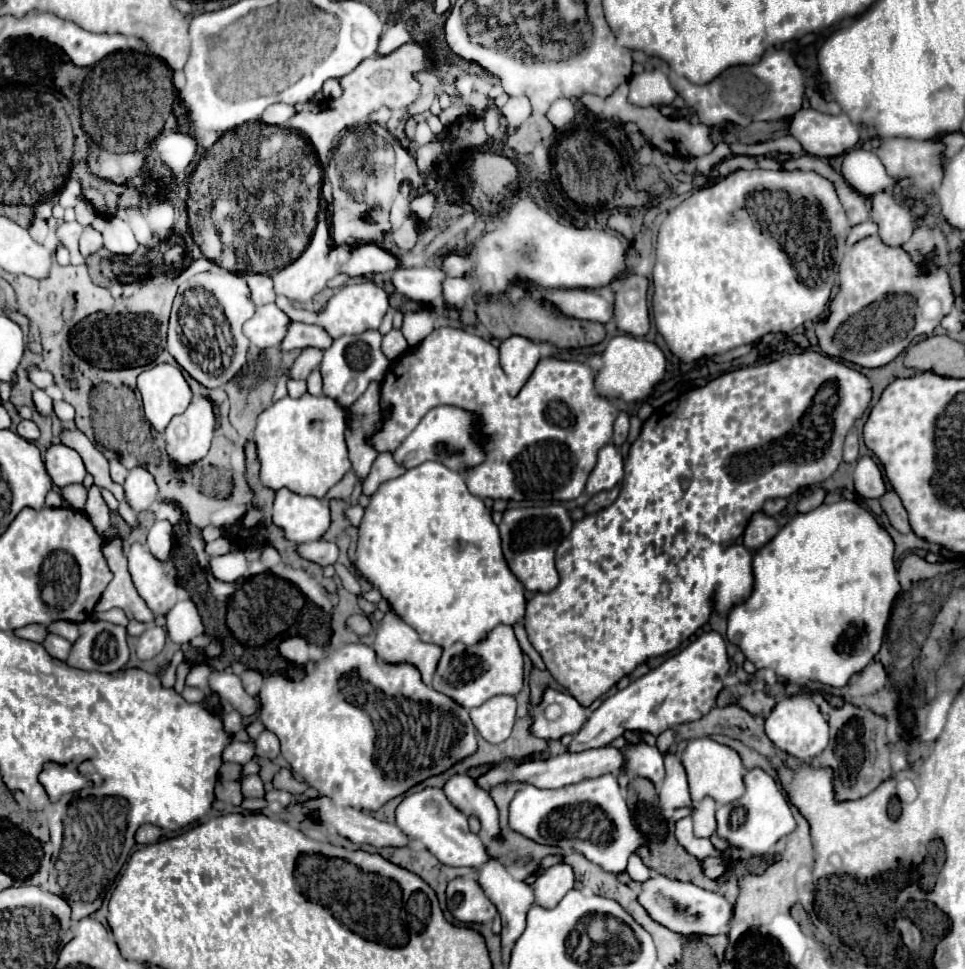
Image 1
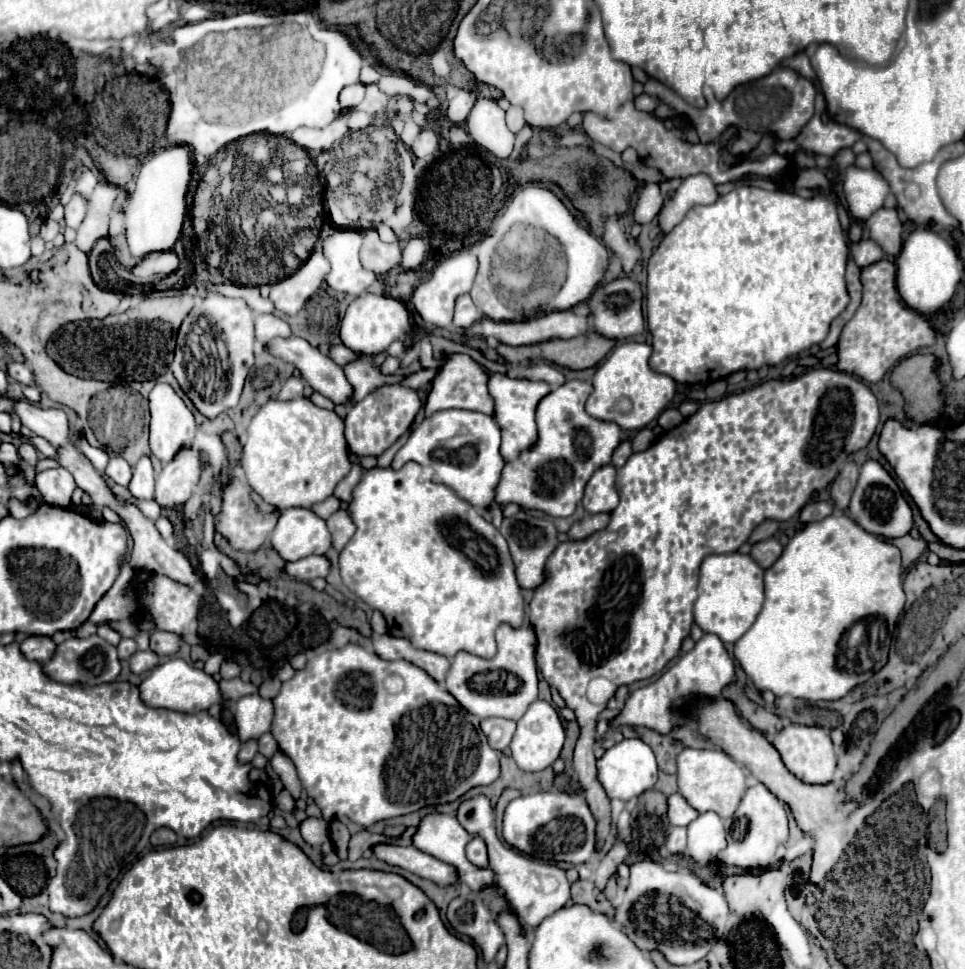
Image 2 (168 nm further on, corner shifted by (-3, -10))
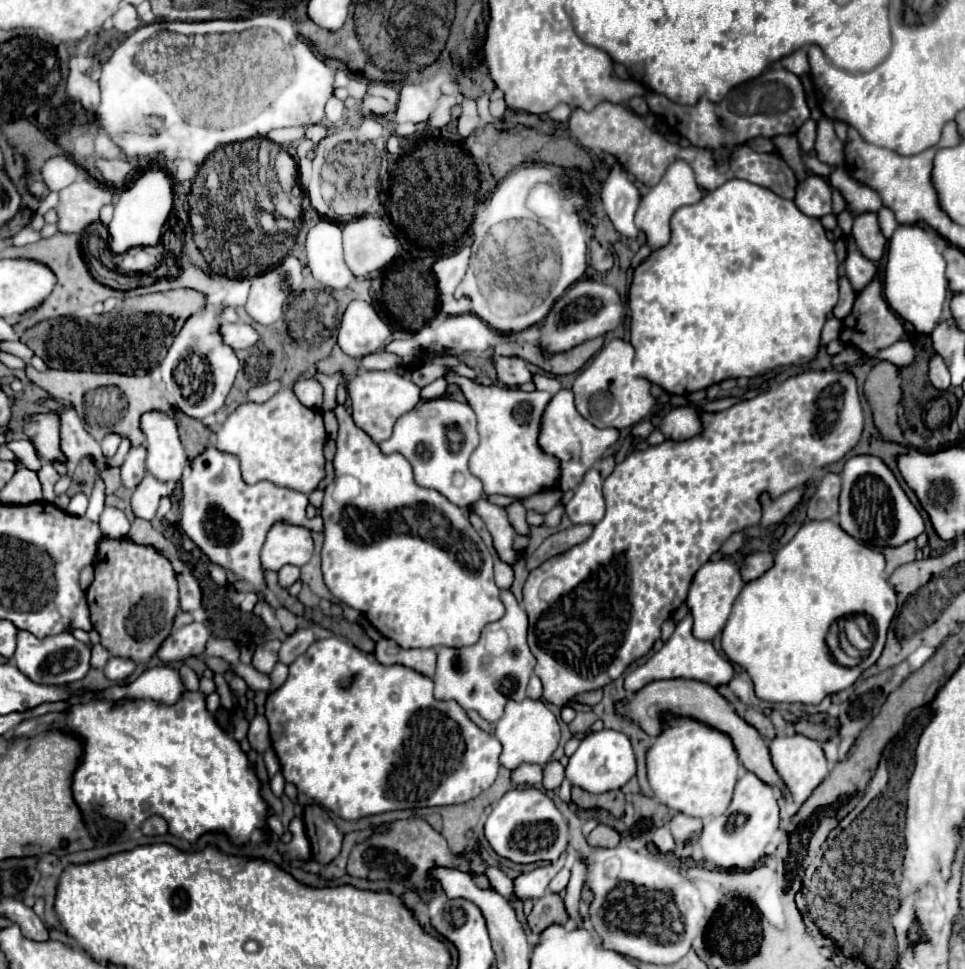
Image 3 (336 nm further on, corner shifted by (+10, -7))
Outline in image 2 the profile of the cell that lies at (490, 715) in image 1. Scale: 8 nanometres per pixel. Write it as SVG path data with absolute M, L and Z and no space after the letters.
M484 718L480 722L480 728L486 734L490 748L504 752L510 746L510 740L514 738L516 722L506 718Z

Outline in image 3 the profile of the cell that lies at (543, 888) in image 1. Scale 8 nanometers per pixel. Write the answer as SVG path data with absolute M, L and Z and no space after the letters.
M551 865L547 867L541 867L541 869L535 869L531 873L525 873L521 877L517 877L513 881L515 885L515 895L519 899L541 899L545 893L547 893L547 885L549 881L555 877L555 869Z

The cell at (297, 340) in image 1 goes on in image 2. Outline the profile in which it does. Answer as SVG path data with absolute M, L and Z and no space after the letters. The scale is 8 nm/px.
M334 344L334 346L330 346L330 354L328 354L336 364L340 364L340 366L344 366L344 364L348 364L348 362L352 362L358 354L356 352L352 352L350 348L346 348L344 344Z

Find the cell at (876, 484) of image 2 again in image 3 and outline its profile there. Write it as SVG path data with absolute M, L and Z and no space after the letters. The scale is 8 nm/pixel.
M851 457L843 467L841 479L843 489L839 497L839 525L857 541L869 547L901 547L925 531L921 513L905 495L893 471L879 457Z

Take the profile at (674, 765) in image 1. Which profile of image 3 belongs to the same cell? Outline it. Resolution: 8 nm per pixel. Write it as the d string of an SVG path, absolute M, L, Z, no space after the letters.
M673 813L669 829L673 833L675 845L681 849L687 845L687 841L691 841L691 843L699 841L703 825L701 825L701 819L693 819L693 817L685 817L681 813Z

